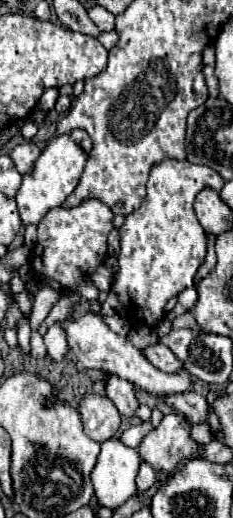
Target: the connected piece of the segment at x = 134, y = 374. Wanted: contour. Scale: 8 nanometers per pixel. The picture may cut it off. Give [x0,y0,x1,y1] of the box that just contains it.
[59,313,191,397]

